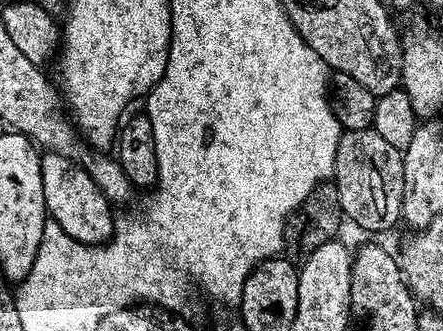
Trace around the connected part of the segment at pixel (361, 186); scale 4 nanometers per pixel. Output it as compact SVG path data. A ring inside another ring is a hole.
M373 127L343 131L336 146L336 162L332 177L340 198L343 217L366 232L386 232L402 219L404 198L404 166L402 152L376 134Z

